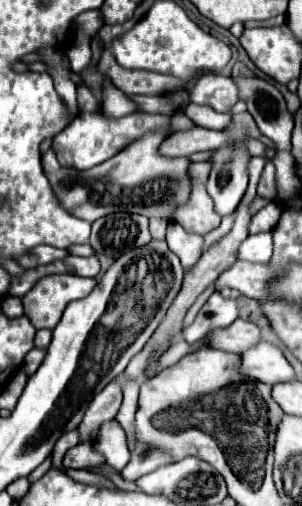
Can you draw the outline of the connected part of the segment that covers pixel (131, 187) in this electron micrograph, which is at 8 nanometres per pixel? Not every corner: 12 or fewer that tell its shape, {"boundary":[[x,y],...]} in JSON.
{"boundary":[[185,113],[115,157],[43,171],[59,205],[93,223],[125,211],[171,219],[189,197],[187,157],[157,153]]}

